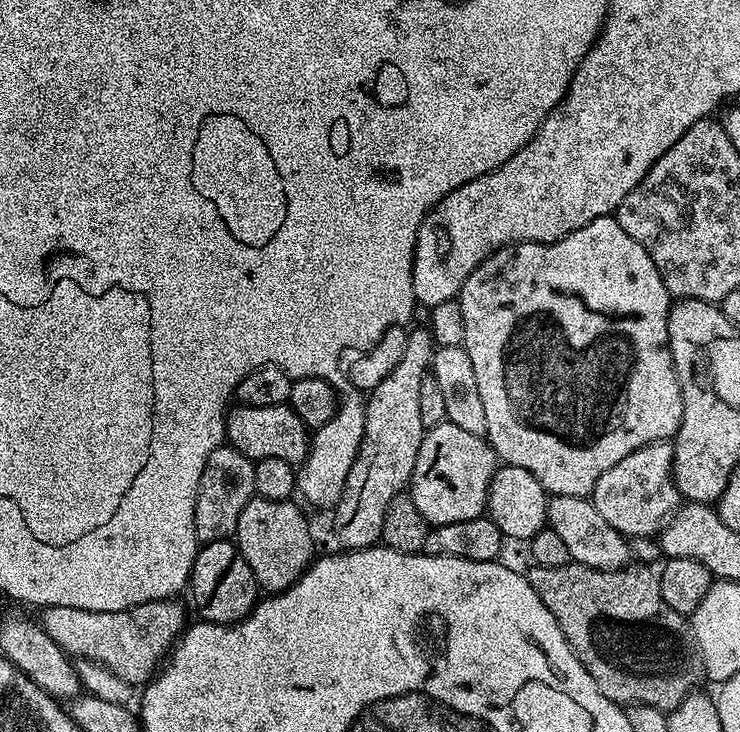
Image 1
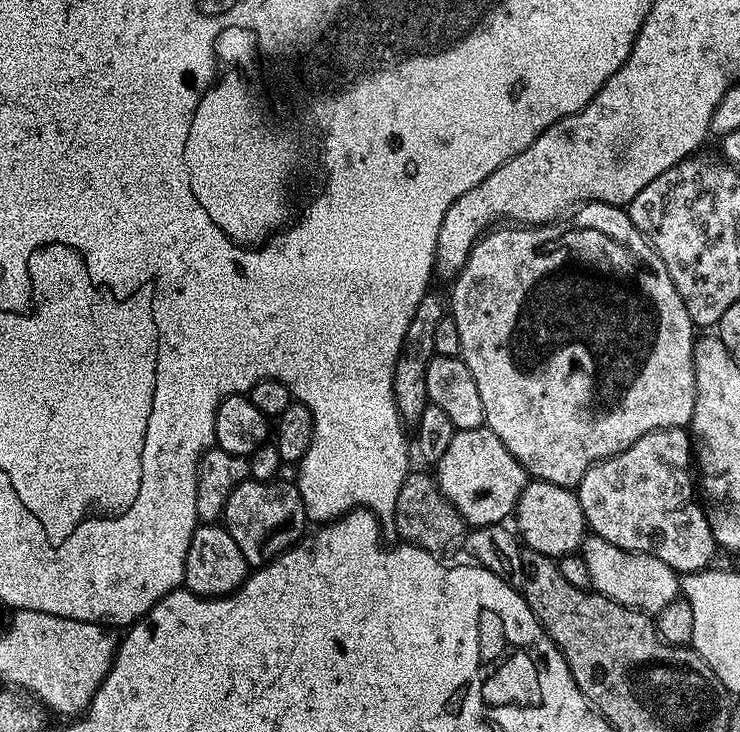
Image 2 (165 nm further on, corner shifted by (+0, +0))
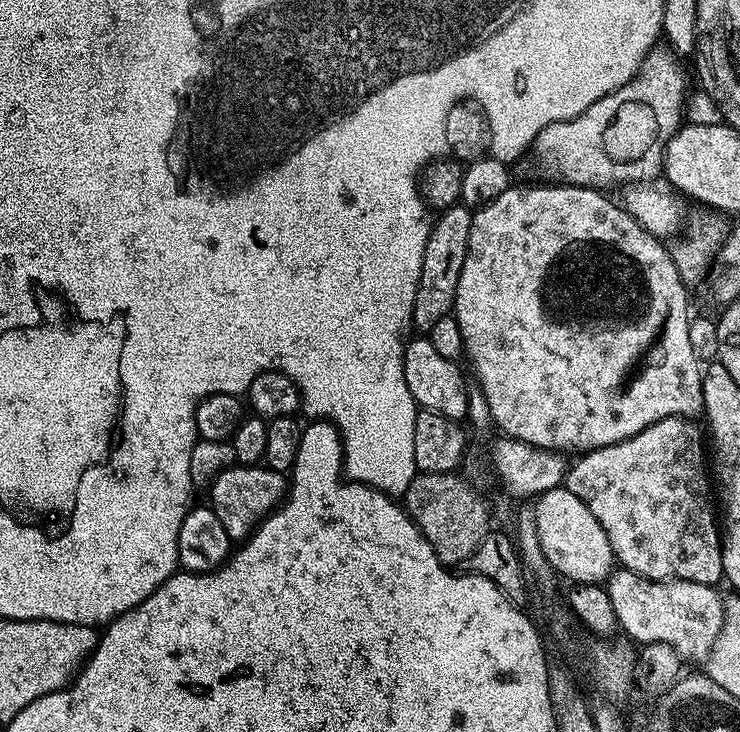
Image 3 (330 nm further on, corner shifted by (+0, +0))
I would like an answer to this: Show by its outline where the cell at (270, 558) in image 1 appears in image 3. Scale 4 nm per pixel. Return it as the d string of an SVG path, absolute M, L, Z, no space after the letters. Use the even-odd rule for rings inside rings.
M233 466L212 479L210 491L210 506L218 514L218 522L226 526L229 540L240 542L251 536L253 528L285 499L286 476L266 466Z

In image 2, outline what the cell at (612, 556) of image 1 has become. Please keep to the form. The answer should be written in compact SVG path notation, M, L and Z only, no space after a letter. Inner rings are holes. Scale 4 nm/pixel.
M595 534L585 535L582 555L586 570L590 570L592 588L622 606L636 608L639 612L659 614L681 595L680 576L660 558L622 550L612 542L606 542L606 538Z

